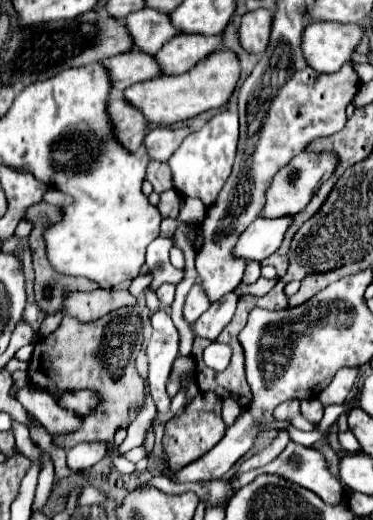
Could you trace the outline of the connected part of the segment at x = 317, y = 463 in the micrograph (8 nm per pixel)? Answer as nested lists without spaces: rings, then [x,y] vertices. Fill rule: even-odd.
[[[289,441],[289,445],[285,447],[285,451],[283,451],[277,459],[273,459],[273,461],[267,463],[265,467],[259,467],[259,469],[253,469],[253,471],[249,471],[249,473],[239,475],[237,485],[243,487],[243,485],[251,483],[257,475],[263,475],[263,473],[275,473],[275,475],[279,475],[279,477],[283,477],[283,479],[289,479],[291,483],[299,483],[301,487],[311,489],[313,493],[317,493],[317,495],[319,495],[323,501],[327,501],[327,503],[347,503],[347,495],[345,495],[345,489],[343,489],[341,481],[331,475],[325,457],[323,457],[317,449],[303,447],[303,445],[299,445],[299,443]]]

